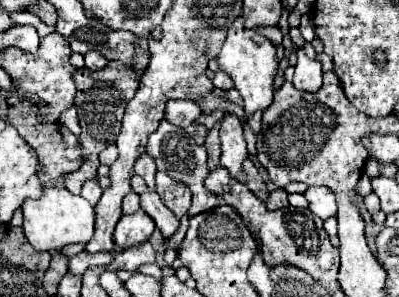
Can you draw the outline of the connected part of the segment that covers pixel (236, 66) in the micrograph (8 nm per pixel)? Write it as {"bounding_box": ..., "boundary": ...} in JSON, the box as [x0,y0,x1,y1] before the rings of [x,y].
{"bounding_box":[216,17,278,117],"boundary":[[[238,17],[234,21],[234,25],[230,27],[228,37],[226,37],[216,61],[218,61],[220,69],[232,77],[234,87],[242,95],[246,117],[250,117],[254,111],[266,111],[272,105],[272,99],[274,99],[272,81],[274,81],[276,71],[278,71],[276,49],[266,37],[262,37],[254,29],[244,29],[242,17]]]}

